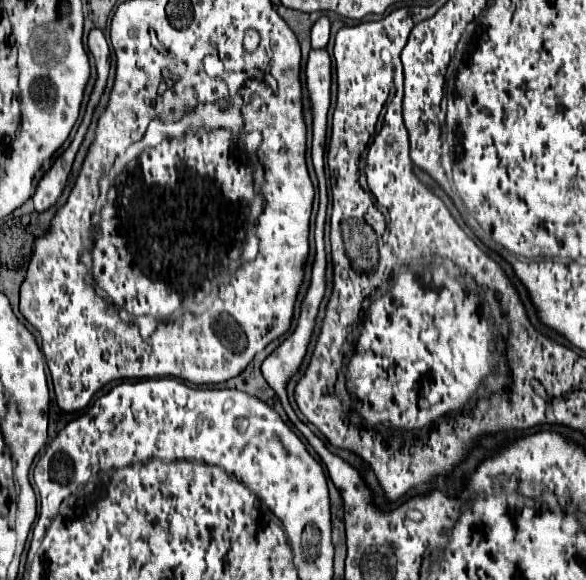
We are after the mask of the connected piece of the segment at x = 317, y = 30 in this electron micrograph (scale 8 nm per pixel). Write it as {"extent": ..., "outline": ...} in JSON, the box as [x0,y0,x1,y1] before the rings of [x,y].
{"extent":[312,16,330,48],"outline":[[[322,16],[312,26],[312,48],[326,48],[328,40],[330,40],[330,20]]]}

